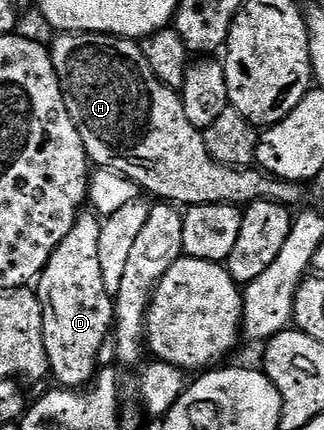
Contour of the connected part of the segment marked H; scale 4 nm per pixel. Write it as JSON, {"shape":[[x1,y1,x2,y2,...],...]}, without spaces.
{"shape":[[65,32,54,37,55,41,50,41,49,51,53,58,53,70,57,70,57,78,61,82,61,94,65,98,65,110,69,110,69,118,73,118,73,126,77,126,77,134,81,134,81,142,85,142,87,158,96,169,107,169,111,172,119,173,126,179,139,185,144,193,152,192,155,198,163,202,170,202,176,206,194,206,196,204,234,204,236,206,246,206,255,200,272,200,278,204,296,206,303,200,304,185,294,184,288,180,277,180,274,176,259,171,258,167,230,168,224,164,219,164,209,154,209,150,203,141,203,132,194,128,190,124,185,114,182,95,176,89,165,86,153,74,147,59,143,57,143,49,134,39,121,36,106,36,104,32]]}

